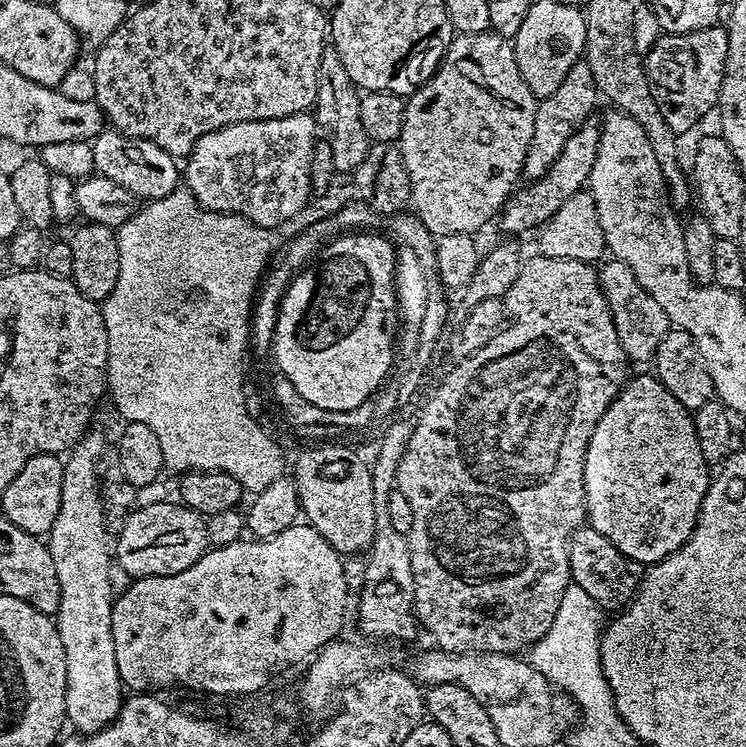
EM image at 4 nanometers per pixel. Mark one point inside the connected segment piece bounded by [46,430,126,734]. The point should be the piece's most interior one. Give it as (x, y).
(76, 541)

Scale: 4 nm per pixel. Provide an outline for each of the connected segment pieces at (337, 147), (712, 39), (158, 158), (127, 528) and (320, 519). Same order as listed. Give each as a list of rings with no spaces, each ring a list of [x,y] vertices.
[[[326,54],[322,58],[322,66],[318,74],[318,94],[314,105],[316,126],[321,133],[326,135],[326,142],[332,147],[332,167],[337,173],[355,173],[368,154],[370,141],[366,130],[362,126],[360,117],[360,96],[351,87],[336,88],[336,84],[349,83],[346,66],[335,54]]]
[[[720,26],[661,35],[659,42],[647,52],[648,82],[671,128],[692,128],[711,108],[717,107],[727,53],[728,34]]]
[[[105,130],[91,141],[94,152],[94,166],[101,176],[110,178],[118,188],[140,202],[151,202],[166,198],[182,184],[182,172],[177,157],[166,154],[162,146],[154,146],[149,140],[125,136],[123,132]]]
[[[160,500],[145,508],[137,507],[124,517],[119,528],[116,544],[114,540],[114,560],[131,578],[178,574],[201,560],[209,547],[205,517],[179,502],[167,504]]]
[[[312,448],[297,458],[294,479],[303,519],[333,550],[348,558],[367,553],[376,533],[378,511],[369,461],[348,448]]]

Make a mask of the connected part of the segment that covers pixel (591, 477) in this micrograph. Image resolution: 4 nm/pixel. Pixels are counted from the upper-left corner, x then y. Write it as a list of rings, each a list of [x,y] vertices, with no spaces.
[[[633,375],[621,388],[612,405],[606,410],[606,414],[602,414],[602,418],[588,443],[586,458],[584,459],[584,489],[586,490],[586,502],[588,503],[586,520],[591,528],[598,530],[598,534],[610,538],[610,542],[614,542],[614,546],[618,546],[618,550],[622,550],[622,554],[634,558],[640,564],[651,566],[660,560],[666,559],[670,554],[674,554],[688,541],[690,534],[696,528],[700,507],[708,493],[710,483],[708,468],[710,468],[710,464],[709,461],[705,460],[700,449],[693,413],[684,408],[682,402],[678,402],[678,398],[674,398],[674,394],[670,394],[670,390],[666,390],[666,386],[662,386],[655,375],[635,376]]]

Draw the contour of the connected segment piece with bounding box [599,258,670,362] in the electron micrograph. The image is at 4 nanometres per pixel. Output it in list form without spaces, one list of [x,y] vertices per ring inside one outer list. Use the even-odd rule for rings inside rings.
[[[612,258],[605,268],[599,269],[600,289],[604,292],[606,302],[610,306],[610,314],[614,318],[614,330],[618,330],[618,342],[622,342],[622,350],[629,361],[651,361],[658,350],[658,342],[670,327],[666,310],[654,302],[652,295],[634,278],[630,266],[626,262]]]

